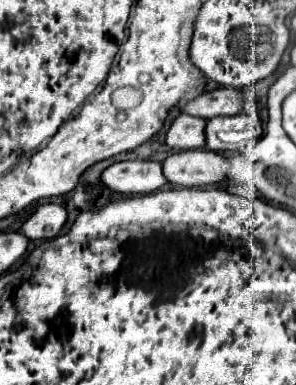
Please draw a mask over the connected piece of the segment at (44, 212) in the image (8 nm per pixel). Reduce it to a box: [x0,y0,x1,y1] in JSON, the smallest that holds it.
[21,204,67,240]

